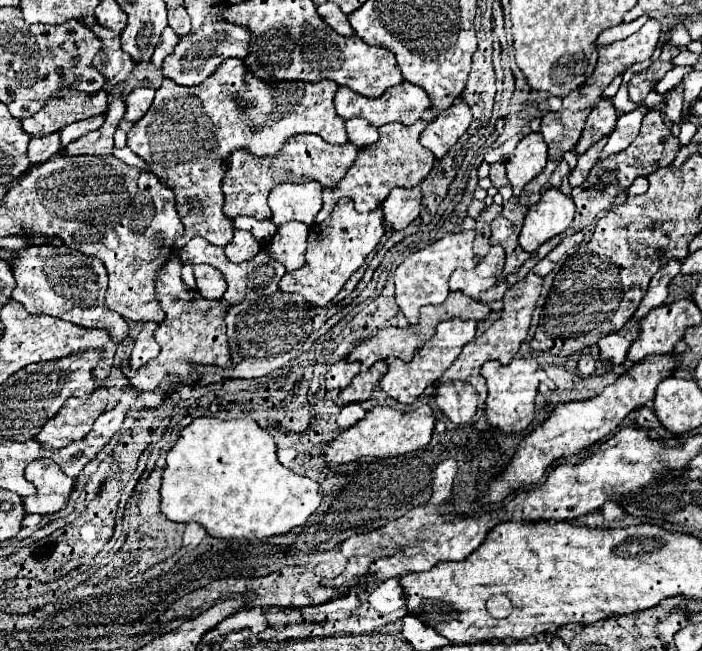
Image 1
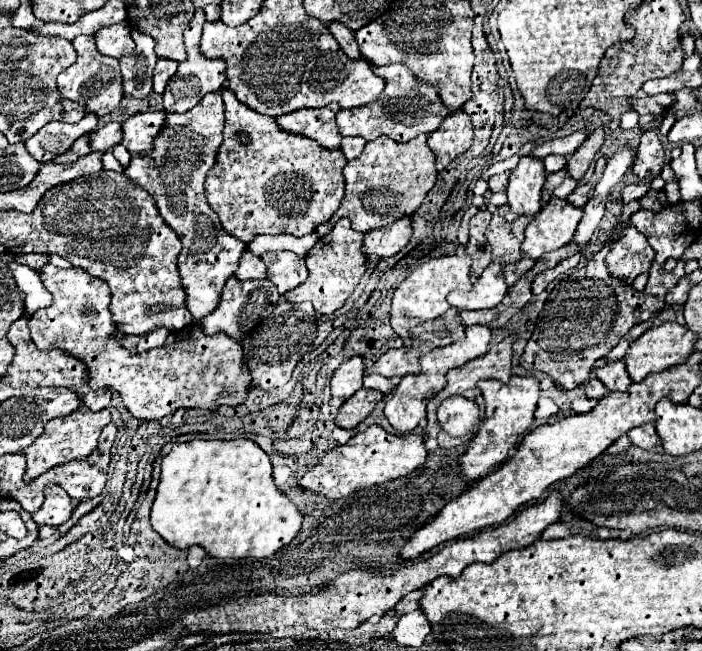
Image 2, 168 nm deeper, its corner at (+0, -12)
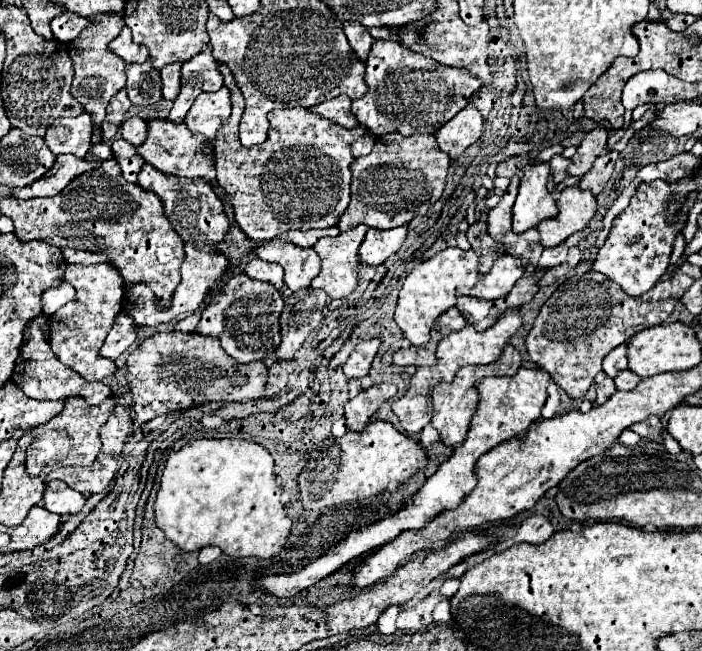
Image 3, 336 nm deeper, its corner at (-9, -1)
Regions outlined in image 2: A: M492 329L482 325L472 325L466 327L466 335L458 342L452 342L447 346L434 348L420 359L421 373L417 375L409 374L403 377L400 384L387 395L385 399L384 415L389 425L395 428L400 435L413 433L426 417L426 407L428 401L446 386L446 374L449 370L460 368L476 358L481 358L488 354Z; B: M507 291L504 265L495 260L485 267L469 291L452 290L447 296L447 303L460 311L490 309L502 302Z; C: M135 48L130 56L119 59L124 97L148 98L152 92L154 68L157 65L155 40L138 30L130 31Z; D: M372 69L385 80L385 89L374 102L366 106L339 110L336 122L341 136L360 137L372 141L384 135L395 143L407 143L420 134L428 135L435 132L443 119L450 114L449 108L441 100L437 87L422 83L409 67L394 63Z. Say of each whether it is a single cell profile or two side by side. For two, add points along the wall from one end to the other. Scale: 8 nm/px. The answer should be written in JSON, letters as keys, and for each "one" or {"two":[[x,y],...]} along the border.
{"A":"one","B":"one","C":"one","D":"one"}

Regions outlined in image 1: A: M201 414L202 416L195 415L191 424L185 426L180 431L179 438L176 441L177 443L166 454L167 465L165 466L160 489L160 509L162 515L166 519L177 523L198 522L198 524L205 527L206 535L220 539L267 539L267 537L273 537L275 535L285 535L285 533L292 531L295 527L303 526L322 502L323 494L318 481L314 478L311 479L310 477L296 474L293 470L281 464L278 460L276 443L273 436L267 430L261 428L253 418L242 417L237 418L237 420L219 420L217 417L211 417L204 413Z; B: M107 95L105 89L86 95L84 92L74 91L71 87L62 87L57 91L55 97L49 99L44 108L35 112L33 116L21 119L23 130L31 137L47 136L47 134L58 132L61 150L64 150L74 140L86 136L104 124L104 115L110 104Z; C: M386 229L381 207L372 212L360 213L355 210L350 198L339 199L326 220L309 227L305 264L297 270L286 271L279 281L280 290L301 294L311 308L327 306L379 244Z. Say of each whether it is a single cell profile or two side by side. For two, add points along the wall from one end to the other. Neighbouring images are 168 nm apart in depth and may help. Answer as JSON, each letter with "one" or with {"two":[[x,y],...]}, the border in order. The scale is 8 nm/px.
{"A":"one","B":{"two":[[103,115],[94,115],[68,123],[57,131]]},"C":"one"}

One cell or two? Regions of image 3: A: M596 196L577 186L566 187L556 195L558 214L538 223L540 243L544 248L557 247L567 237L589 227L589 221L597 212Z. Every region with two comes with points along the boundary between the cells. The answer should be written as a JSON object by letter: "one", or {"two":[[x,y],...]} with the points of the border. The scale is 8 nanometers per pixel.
{"A":"one"}

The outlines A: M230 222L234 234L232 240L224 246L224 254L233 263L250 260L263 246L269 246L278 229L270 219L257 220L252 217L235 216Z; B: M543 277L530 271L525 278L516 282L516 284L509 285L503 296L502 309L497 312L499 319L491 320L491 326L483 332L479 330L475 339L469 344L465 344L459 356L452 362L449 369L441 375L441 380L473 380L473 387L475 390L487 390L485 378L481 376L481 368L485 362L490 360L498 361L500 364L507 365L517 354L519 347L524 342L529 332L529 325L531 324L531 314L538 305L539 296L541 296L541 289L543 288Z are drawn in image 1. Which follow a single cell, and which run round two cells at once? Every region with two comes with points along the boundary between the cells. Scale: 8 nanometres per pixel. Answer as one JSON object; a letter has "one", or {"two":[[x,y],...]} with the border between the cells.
{"A":{"two":[[234,229],[239,228],[248,231],[263,245]]},"B":"one"}

